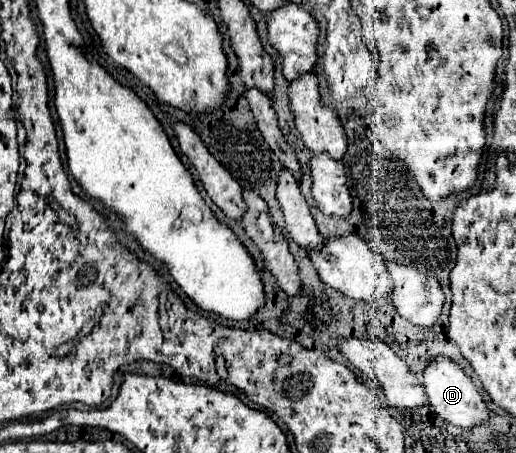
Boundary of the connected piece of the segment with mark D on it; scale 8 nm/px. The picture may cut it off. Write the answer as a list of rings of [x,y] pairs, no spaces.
[[[434,356],[428,360],[428,364],[420,370],[420,382],[426,390],[428,396],[428,404],[434,408],[434,412],[452,422],[454,426],[460,428],[472,428],[476,424],[482,424],[488,418],[488,408],[480,396],[480,392],[476,390],[474,382],[470,380],[470,376],[448,356]]]

